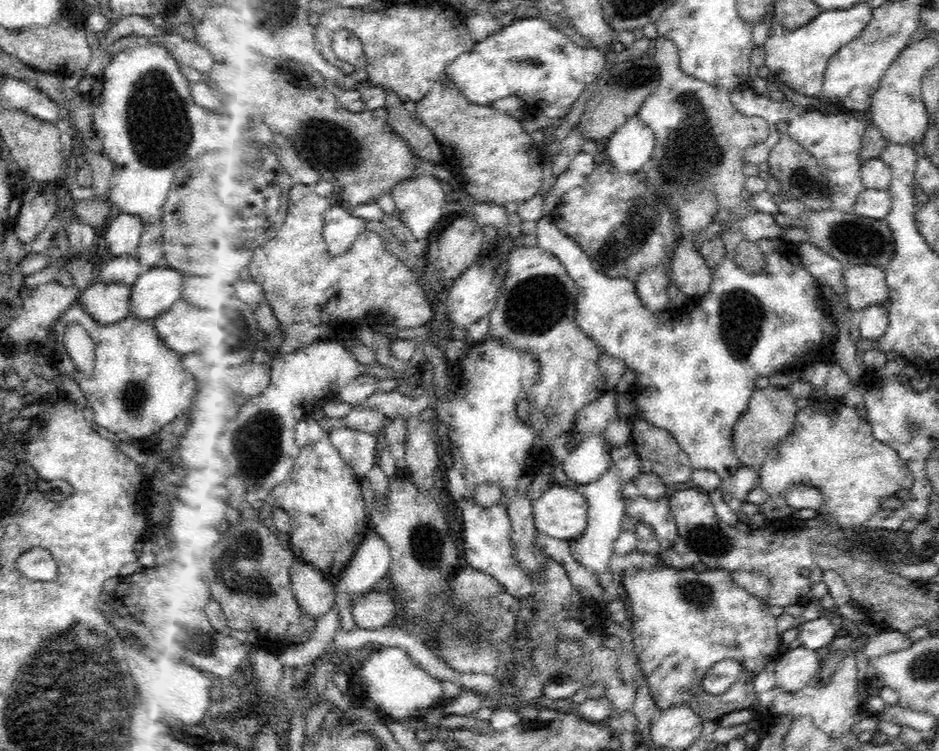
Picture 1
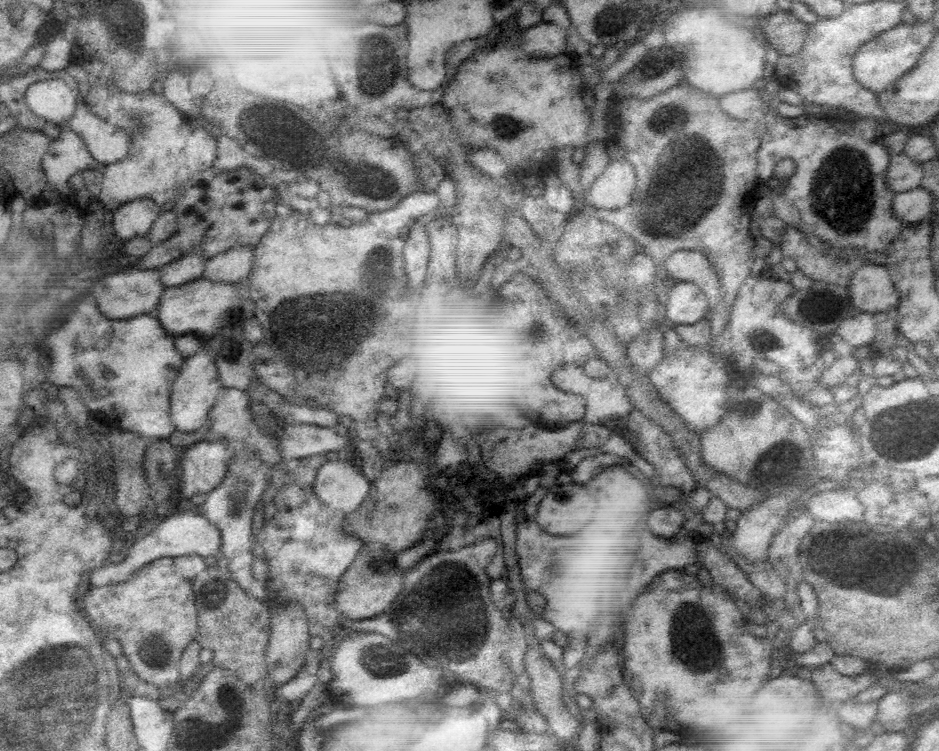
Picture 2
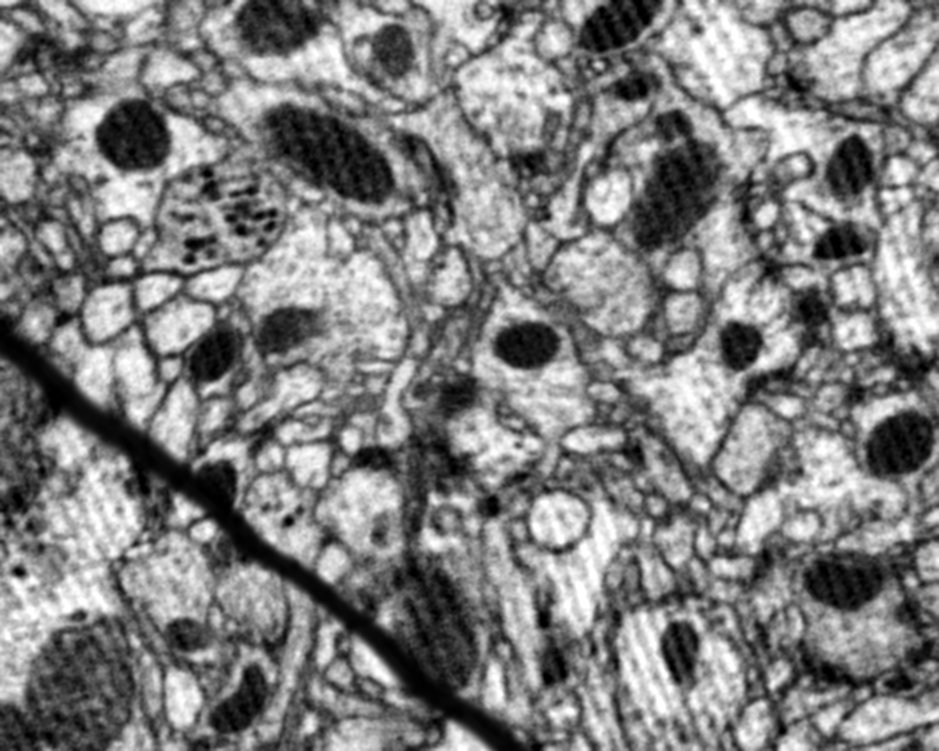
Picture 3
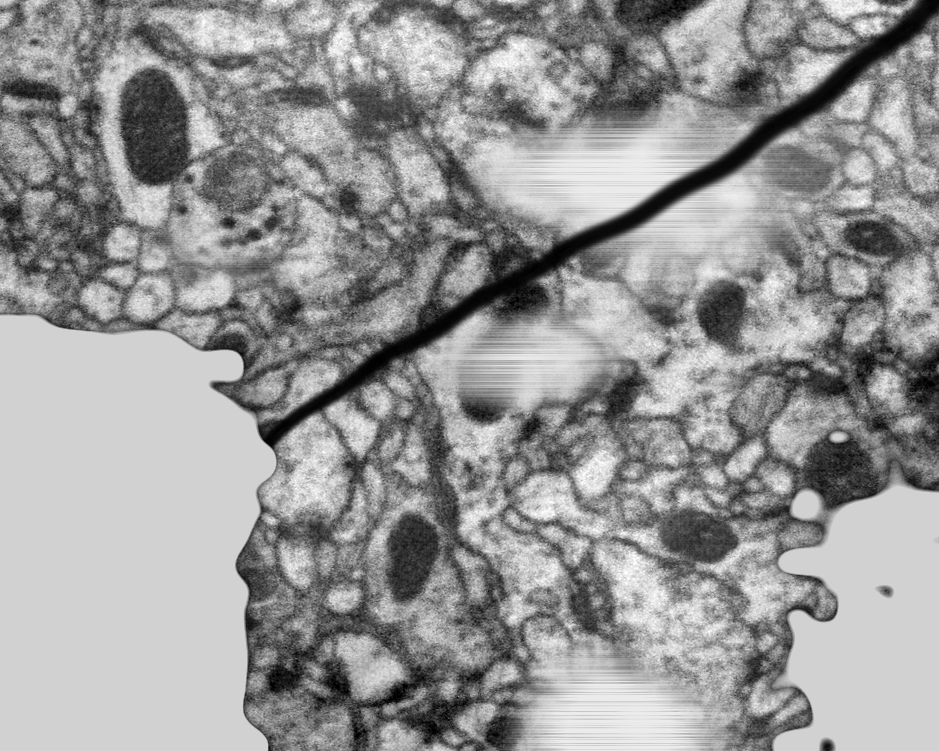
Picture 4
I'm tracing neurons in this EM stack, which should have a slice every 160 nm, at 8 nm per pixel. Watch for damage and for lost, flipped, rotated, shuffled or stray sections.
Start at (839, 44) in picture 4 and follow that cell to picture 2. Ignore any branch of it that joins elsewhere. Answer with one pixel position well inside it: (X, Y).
(786, 34)

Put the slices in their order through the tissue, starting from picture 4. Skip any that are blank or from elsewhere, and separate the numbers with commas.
4, 1, 3, 2

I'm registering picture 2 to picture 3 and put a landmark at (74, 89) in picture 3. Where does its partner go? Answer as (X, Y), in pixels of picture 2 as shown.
(91, 70)

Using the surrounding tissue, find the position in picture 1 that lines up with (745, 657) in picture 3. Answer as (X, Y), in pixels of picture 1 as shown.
(779, 615)

